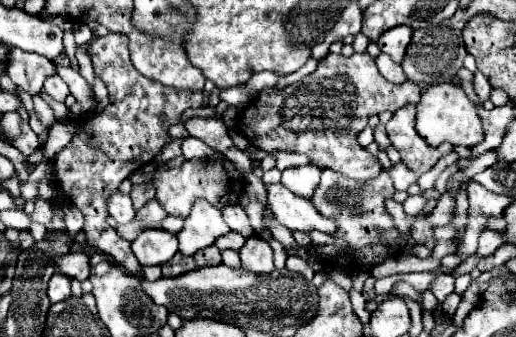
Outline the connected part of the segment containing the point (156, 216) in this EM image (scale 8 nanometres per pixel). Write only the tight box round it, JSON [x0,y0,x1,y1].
[136,201,166,227]

